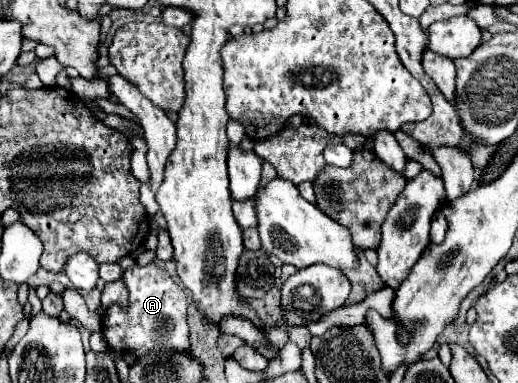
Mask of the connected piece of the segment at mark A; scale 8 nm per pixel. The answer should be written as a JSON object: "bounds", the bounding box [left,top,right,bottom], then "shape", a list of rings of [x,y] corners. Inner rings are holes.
{"bounds":[101,264,191,358],"shape":[[[133,264],[131,268],[125,270],[121,278],[129,290],[129,302],[127,310],[121,310],[119,304],[113,304],[107,308],[101,324],[103,324],[103,338],[107,346],[115,352],[133,352],[137,358],[143,356],[145,352],[157,350],[157,348],[173,348],[177,352],[191,352],[191,338],[189,338],[189,324],[187,324],[187,292],[175,284],[175,280],[167,274],[165,268],[157,264]]]}

